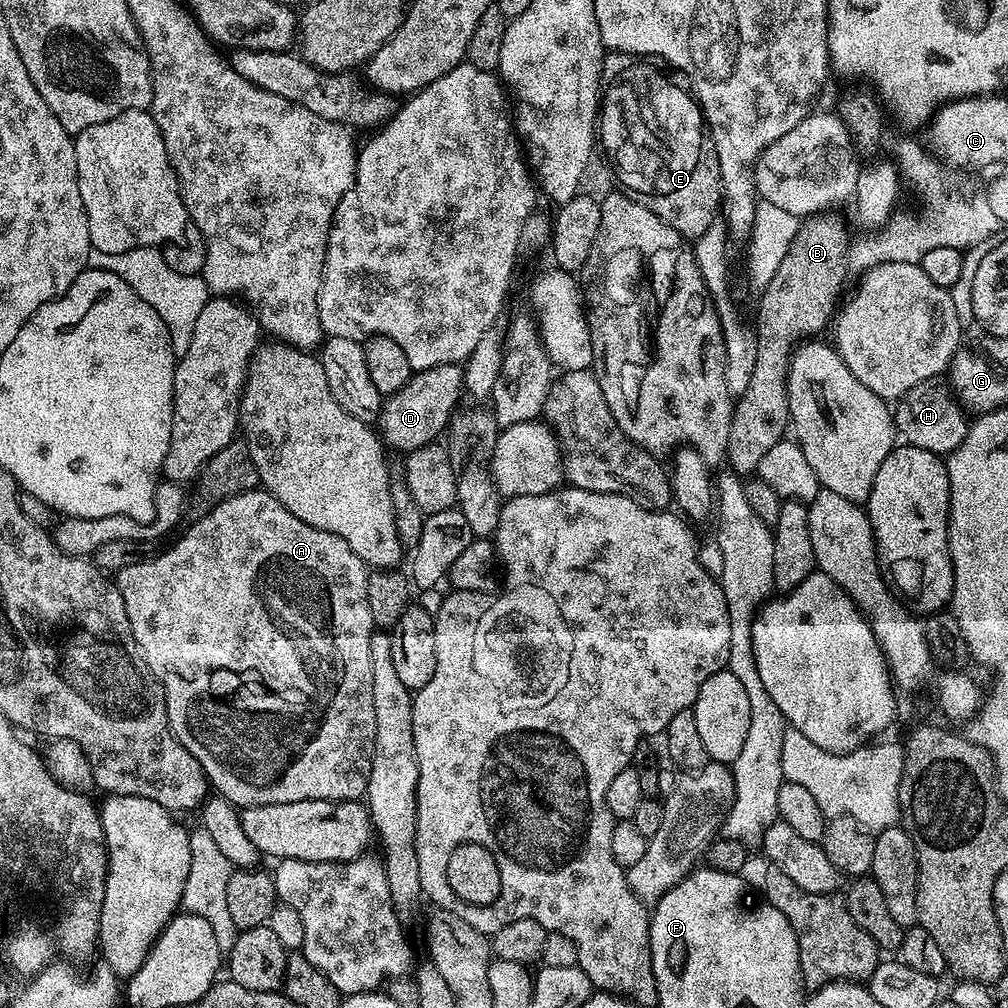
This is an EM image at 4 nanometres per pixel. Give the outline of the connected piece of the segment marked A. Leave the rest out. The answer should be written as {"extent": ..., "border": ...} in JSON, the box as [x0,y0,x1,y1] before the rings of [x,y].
{"extent":[114,490,376,810],"border":[[[257,490],[254,492],[243,492],[234,498],[226,498],[221,504],[214,505],[208,512],[203,513],[188,529],[183,529],[184,537],[177,542],[173,548],[165,550],[161,556],[153,555],[151,558],[139,560],[137,564],[131,564],[115,573],[114,583],[116,589],[122,594],[122,602],[126,606],[126,614],[130,622],[130,630],[140,647],[140,653],[144,656],[144,661],[153,674],[156,675],[157,682],[164,687],[164,697],[168,707],[168,725],[186,750],[198,758],[202,770],[208,775],[208,783],[219,795],[223,796],[236,808],[243,810],[249,808],[251,804],[281,804],[282,802],[302,802],[303,800],[360,800],[368,791],[368,776],[372,772],[372,747],[376,741],[376,723],[374,722],[374,674],[372,673],[372,634],[374,625],[370,614],[370,602],[368,601],[368,565],[350,550],[350,546],[338,534],[330,534],[326,530],[318,530],[302,518],[294,518],[278,498],[274,498],[268,492]]]}

